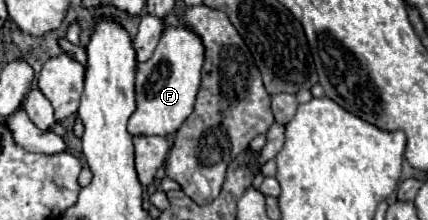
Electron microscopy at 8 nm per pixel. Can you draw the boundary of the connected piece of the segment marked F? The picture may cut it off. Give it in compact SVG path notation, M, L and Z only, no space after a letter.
M179 24L163 32L151 60L137 66L137 110L131 114L127 124L131 136L169 136L179 130L183 120L193 112L195 96L201 84L203 60L203 44L189 28Z

